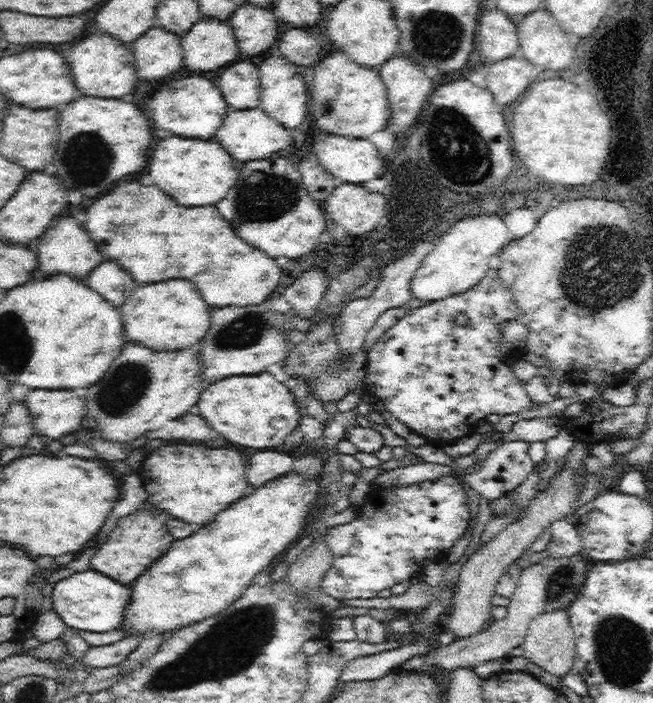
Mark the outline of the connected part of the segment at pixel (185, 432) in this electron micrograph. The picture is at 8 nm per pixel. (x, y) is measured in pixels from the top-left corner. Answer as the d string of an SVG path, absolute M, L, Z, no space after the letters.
M181 414L176 418L169 418L164 426L156 430L145 430L143 435L148 439L154 438L188 438L188 440L204 440L212 436L212 428L194 414Z

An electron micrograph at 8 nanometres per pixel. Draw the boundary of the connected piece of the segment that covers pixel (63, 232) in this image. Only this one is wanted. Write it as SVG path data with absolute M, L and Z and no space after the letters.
M64 216L64 218L59 218L54 226L48 226L37 236L39 274L68 273L84 279L87 272L90 272L98 262L104 260L104 254L100 252L98 242L92 240L92 236L88 234L88 230L84 228L80 220L82 218L76 220L72 216Z

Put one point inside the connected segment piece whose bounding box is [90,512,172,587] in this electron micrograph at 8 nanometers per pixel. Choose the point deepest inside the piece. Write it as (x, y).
(137, 540)

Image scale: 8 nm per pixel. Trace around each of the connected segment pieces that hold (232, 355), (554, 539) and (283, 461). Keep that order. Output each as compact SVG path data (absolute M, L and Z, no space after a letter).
M265 298L256 304L225 304L221 307L214 307L212 310L212 328L208 330L206 338L200 341L204 348L199 352L204 352L204 364L206 364L206 378L216 380L232 374L259 374L266 371L272 364L282 364L289 354L289 350L294 345L288 340L290 334L294 332L296 326L296 310L280 312L272 306L270 298Z
M558 519L548 526L550 540L547 550L554 558L562 558L582 551L581 538L571 519Z
M260 450L250 456L250 464L246 466L246 478L252 488L258 490L266 486L272 480L280 480L282 476L287 476L292 472L292 463L295 460L290 454L279 450Z

